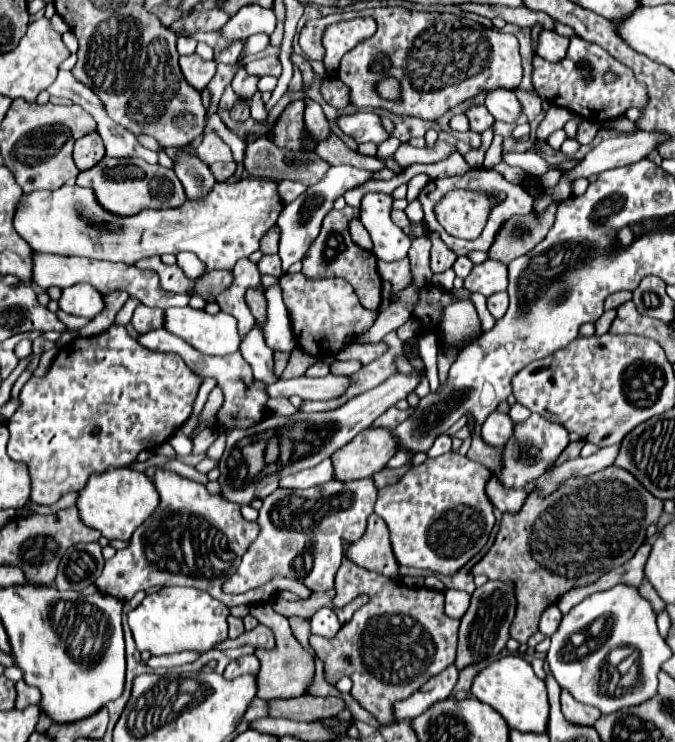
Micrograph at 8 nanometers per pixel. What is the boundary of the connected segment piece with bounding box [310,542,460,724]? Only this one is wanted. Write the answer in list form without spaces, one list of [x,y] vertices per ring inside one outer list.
[[[350,542],[344,544],[342,566],[336,574],[336,598],[334,598],[334,602],[338,606],[342,606],[358,594],[368,594],[370,602],[366,606],[362,606],[360,610],[356,610],[352,620],[348,624],[344,624],[334,638],[310,636],[310,648],[324,662],[328,682],[336,684],[342,676],[350,676],[354,682],[352,696],[368,712],[372,712],[380,724],[392,724],[396,702],[410,698],[418,690],[418,686],[422,686],[426,682],[426,676],[436,676],[442,670],[446,670],[450,664],[454,664],[460,620],[448,618],[444,614],[444,592],[430,590],[426,586],[414,588],[414,586],[408,586],[404,582],[396,582],[392,578],[386,578],[378,572],[370,572],[366,568],[360,568],[346,556],[348,548],[350,548]]]

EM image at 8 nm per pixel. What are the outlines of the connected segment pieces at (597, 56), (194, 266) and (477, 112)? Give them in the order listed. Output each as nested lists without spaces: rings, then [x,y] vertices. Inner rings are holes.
[[[578,36],[570,38],[570,48],[568,48],[568,54],[564,60],[548,62],[540,56],[534,56],[532,66],[534,66],[532,84],[540,96],[544,96],[550,104],[568,108],[570,112],[576,112],[578,116],[582,116],[590,122],[596,122],[596,124],[602,124],[612,118],[620,118],[626,114],[628,108],[642,110],[650,102],[648,88],[634,78],[630,68],[626,68],[624,64],[614,60],[598,44],[586,42]],[[610,70],[612,70],[612,74],[616,74],[616,80],[606,82],[606,78],[596,78]]]
[[[181,252],[177,254],[177,265],[184,270],[184,274],[188,278],[192,278],[192,274],[198,274],[198,257],[192,252]]]
[[[470,106],[468,110],[466,110],[466,118],[468,118],[468,122],[470,122],[470,130],[472,132],[478,132],[478,134],[482,134],[484,130],[488,130],[492,124],[494,124],[494,118],[492,118],[492,114],[486,110],[486,106]]]

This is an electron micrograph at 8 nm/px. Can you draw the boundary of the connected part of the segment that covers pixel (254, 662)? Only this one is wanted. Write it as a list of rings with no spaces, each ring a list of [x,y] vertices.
[[[250,654],[250,656],[242,656],[242,658],[234,660],[234,662],[230,662],[230,664],[226,666],[226,670],[224,670],[222,676],[224,676],[226,680],[234,680],[234,678],[244,676],[244,674],[256,676],[258,672],[260,672],[260,662],[258,662],[258,658],[256,658],[254,654]]]

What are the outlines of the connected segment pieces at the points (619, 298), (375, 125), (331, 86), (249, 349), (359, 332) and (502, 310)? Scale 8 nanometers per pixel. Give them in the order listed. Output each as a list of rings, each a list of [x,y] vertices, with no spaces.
[[[620,291],[612,294],[610,298],[606,298],[606,302],[604,302],[604,310],[610,310],[610,308],[618,308],[622,302],[626,302],[626,300],[632,299],[631,291]]]
[[[356,112],[356,114],[342,116],[338,120],[338,126],[342,128],[344,134],[352,136],[358,144],[360,142],[380,144],[386,138],[390,138],[390,132],[384,130],[380,116],[374,112]]]
[[[330,78],[330,80],[322,82],[320,92],[322,92],[322,98],[324,98],[330,106],[334,106],[334,108],[338,108],[338,110],[350,106],[350,90],[348,90],[338,78]]]
[[[260,324],[252,326],[252,330],[242,338],[240,352],[242,352],[244,360],[252,366],[254,378],[258,378],[258,380],[262,380],[266,384],[276,382],[276,376],[272,372],[272,366],[274,366],[272,356],[274,356],[274,352],[266,346]]]
[[[286,274],[282,278],[284,304],[290,314],[296,344],[314,356],[332,356],[344,344],[356,344],[370,330],[378,318],[378,310],[368,310],[360,304],[354,288],[344,278],[312,280],[300,274]]]
[[[498,292],[488,298],[488,310],[492,312],[494,318],[502,318],[506,314],[506,308],[508,308],[508,294],[506,292]]]

